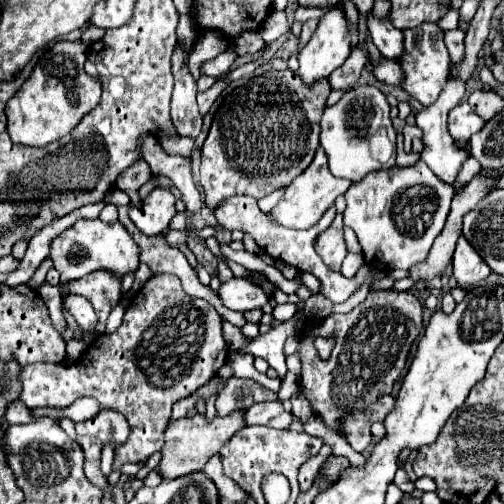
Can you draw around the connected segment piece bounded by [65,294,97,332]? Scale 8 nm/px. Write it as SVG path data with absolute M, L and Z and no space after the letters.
M71 294L71 296L65 300L65 304L67 304L69 312L75 316L77 324L79 324L83 330L89 330L89 332L95 330L95 326L97 326L97 314L95 314L93 306L89 304L89 300Z

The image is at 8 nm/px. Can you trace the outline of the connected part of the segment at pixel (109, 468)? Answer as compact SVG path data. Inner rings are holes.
M105 446L103 448L103 454L101 454L101 470L105 476L109 476L113 472L113 450L111 446Z

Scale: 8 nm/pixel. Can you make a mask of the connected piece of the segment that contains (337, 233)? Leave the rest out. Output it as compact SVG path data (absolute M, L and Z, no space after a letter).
M337 214L331 226L317 238L317 254L331 270L339 270L343 258L347 256L347 246L343 240L343 216Z

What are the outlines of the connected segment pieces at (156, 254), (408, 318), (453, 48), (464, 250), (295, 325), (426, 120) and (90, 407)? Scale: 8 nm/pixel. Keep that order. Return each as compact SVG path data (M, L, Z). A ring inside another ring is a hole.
M119 206L119 208L117 208L117 210L119 210L119 222L127 228L127 232L133 236L133 240L135 240L135 242L137 242L137 246L141 248L141 262L145 262L145 264L151 268L151 272L153 272L153 274L175 274L175 276L179 276L179 280L181 280L181 284L183 284L183 290L185 290L191 298L203 298L203 300L207 300L209 304L213 304L213 306L215 306L215 310L221 314L221 318L223 318L223 320L231 322L231 324L233 324L233 326L237 326L237 328L245 326L245 318L243 318L243 314L241 314L241 312L229 312L229 308L225 310L225 306L221 304L221 300L217 300L215 290L211 290L209 286L203 286L203 284L199 282L199 278L197 278L195 270L189 266L189 262L187 262L185 254L183 254L183 252L179 252L177 248L169 246L163 234L153 236L153 238L147 238L145 234L141 234L141 232L137 230L137 226L133 226L133 224L131 224L131 220L129 220L129 216L127 216L129 208L131 208L131 206Z
M393 288L391 290L371 290L367 294L367 298L353 312L329 314L327 318L321 320L321 324L317 324L313 328L313 336L317 336L317 334L321 334L321 336L335 334L337 336L337 344L335 344L329 360L319 358L317 350L313 348L313 336L309 338L309 324L305 324L305 330L299 336L299 346L297 346L297 354L301 358L301 392L309 400L313 412L317 412L329 428L341 432L341 416L345 416L345 412L359 412L361 408L367 408L369 404L373 404L373 400L377 400L377 396L391 392L395 378L399 378L399 374L407 362L407 356L409 356L409 350L411 350L415 338L423 330L421 316L423 316L423 308L415 294L397 292Z
M459 28L457 30L447 30L445 32L445 44L447 44L447 50L451 54L451 62L457 64L461 62L465 50L463 50L463 38L465 38L465 32L461 32Z
M459 236L457 248L453 254L453 276L459 286L475 286L483 282L491 274L491 268L483 262L483 258L475 252L475 248Z
M297 314L289 324L279 324L277 328L271 328L267 334L261 334L255 340L251 340L245 348L239 348L237 354L251 354L253 358L267 360L267 364L271 368L275 368L279 378L283 380L287 374L283 344L287 340L287 336L295 336L301 332L303 320L305 320L305 316Z
M449 74L447 82L445 82L445 86L443 86L443 92L441 92L441 96L435 100L435 104L429 106L429 108L423 108L423 110L415 116L415 124L417 124L417 128L421 128L421 132L423 132L423 144L425 144L425 150L421 152L421 160L423 160L445 184L453 184L453 182L455 182L457 172L459 172L463 160L469 158L469 152L459 150L459 148L455 146L455 140L449 136L449 130L447 130L447 114L449 114L449 110L451 110L453 106L457 106L457 104L463 100L465 90L467 90L467 88L465 88L465 82L463 82L461 78L455 78L453 74Z
M83 398L83 400L75 400L75 404L71 404L69 408L65 410L59 410L59 408L33 408L33 418L43 418L43 416L49 416L49 418L71 418L73 422L83 422L83 420L91 420L93 416L97 416L97 412L101 410L99 402L95 402L93 398Z

